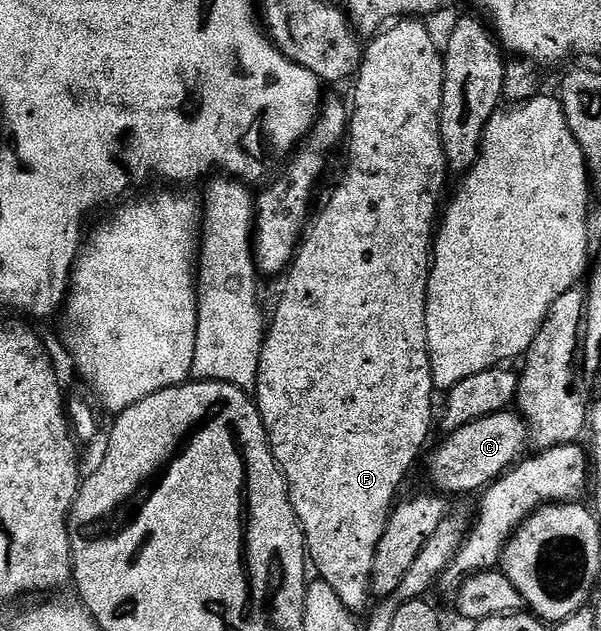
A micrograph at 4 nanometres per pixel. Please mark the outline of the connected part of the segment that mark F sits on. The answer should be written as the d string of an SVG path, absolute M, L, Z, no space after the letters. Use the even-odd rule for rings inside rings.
M420 19L397 20L381 29L367 42L363 50L358 76L354 81L356 98L350 101L350 136L346 141L348 170L345 171L340 186L333 191L332 198L325 203L324 210L315 214L283 278L284 294L276 305L276 314L273 317L271 314L270 317L270 328L260 352L260 366L254 390L254 400L268 432L268 445L285 481L288 482L288 498L292 501L292 509L296 512L300 527L304 531L304 544L311 564L315 572L316 569L320 572L317 573L319 580L330 583L338 599L342 599L344 606L354 615L360 615L364 608L369 608L374 555L378 551L378 543L397 504L396 492L399 491L400 484L407 479L408 472L411 471L416 456L423 451L424 444L428 441L428 432L432 429L434 386L426 339L426 295L430 250L434 244L434 226L437 224L438 210L441 208L440 192L444 189L444 179L449 177L450 170L440 138L444 54L441 46L436 46L431 31L424 24Z

